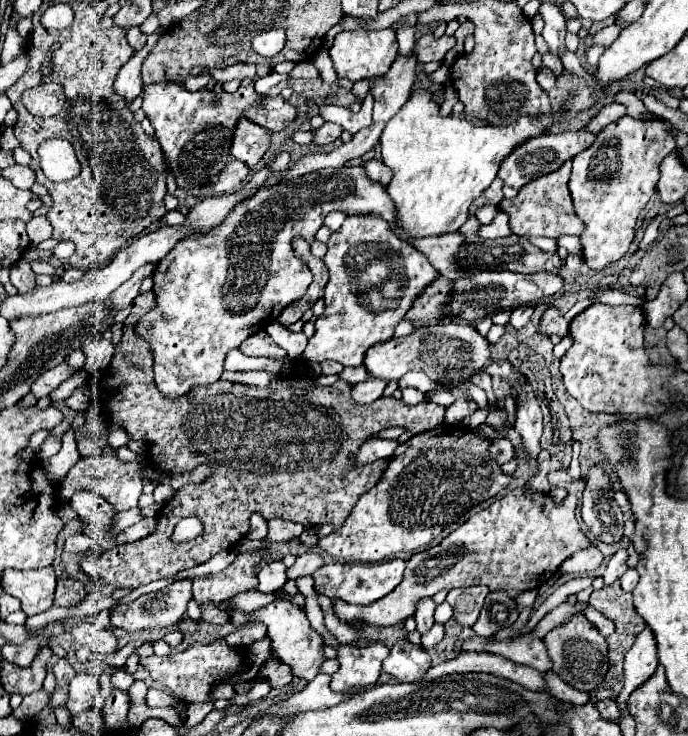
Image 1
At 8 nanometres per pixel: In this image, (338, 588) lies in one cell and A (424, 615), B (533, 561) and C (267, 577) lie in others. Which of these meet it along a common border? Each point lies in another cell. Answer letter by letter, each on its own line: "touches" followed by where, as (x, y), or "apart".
A: apart
B: touches (380, 597)
C: apart

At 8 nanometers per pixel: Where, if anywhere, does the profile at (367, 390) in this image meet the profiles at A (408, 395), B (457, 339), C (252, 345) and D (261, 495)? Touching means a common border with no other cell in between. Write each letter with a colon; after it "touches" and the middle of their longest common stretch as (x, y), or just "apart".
A: apart
B: touches (379, 377)
C: apart
D: touches (361, 404)

